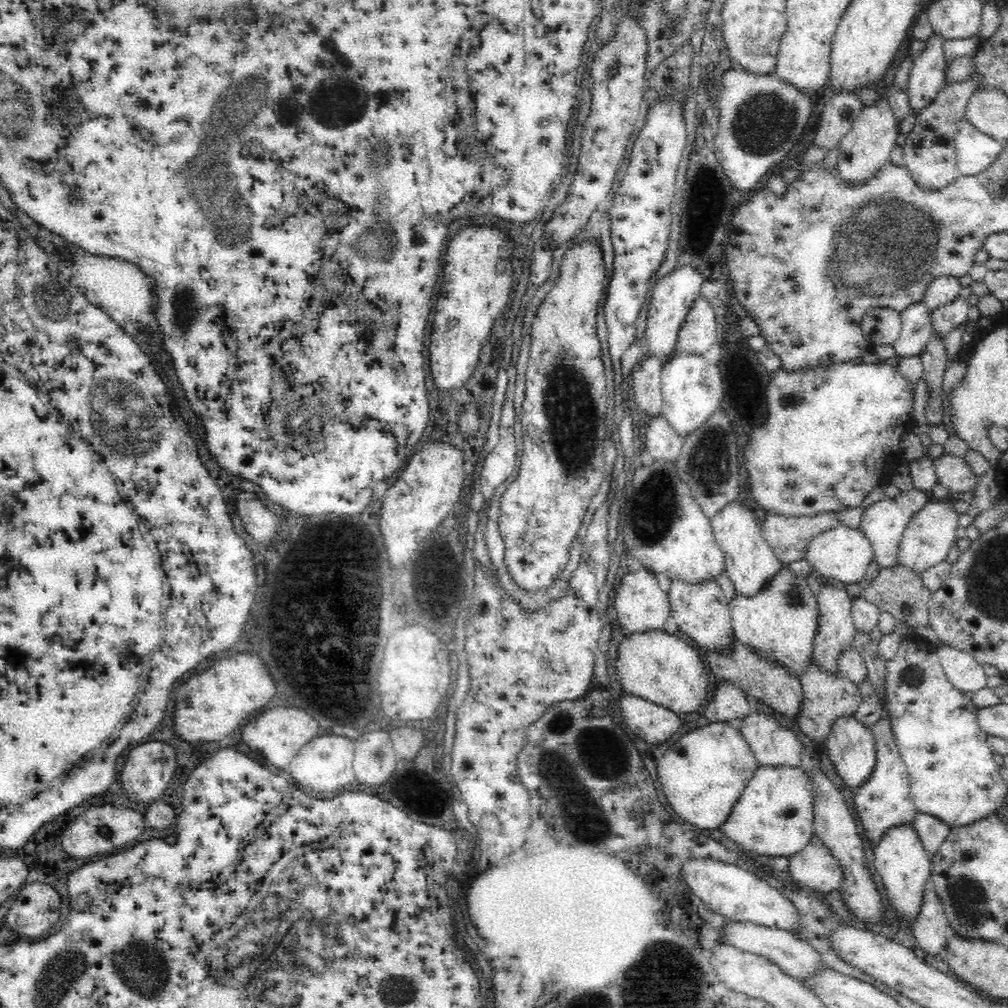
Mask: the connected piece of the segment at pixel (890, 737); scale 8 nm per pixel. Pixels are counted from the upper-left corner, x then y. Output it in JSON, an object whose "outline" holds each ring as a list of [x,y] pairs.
{"outline":[[[884,714],[876,722],[876,726],[872,726],[871,731],[875,738],[876,766],[870,780],[864,786],[860,786],[855,793],[854,808],[864,829],[862,836],[870,844],[870,852],[874,852],[878,844],[881,844],[881,841],[890,832],[890,829],[913,825],[918,813],[910,797],[911,786],[907,768],[898,750],[889,715]]]}

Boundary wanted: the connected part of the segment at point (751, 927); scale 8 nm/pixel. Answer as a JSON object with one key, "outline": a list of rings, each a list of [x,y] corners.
{"outline":[[[725,920],[726,922],[722,922],[722,926],[720,926],[722,943],[728,943],[744,952],[752,952],[762,956],[795,979],[803,979],[806,975],[813,973],[816,967],[822,966],[820,955],[803,940],[796,937],[792,931],[776,927],[775,925],[758,924],[750,920]]]}

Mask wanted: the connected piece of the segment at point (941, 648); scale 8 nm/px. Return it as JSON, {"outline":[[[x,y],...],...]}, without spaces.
{"outline":[[[944,644],[937,645],[936,654],[945,676],[954,688],[967,695],[986,688],[986,678],[989,676],[982,664],[976,662],[970,654]]]}

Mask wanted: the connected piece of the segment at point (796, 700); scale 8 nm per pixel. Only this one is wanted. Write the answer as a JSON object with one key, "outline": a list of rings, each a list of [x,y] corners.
{"outline":[[[735,639],[734,652],[730,652],[730,656],[720,656],[715,652],[705,652],[704,655],[718,682],[735,686],[746,696],[752,696],[758,704],[766,706],[767,712],[778,714],[778,716],[786,718],[788,722],[796,724],[802,704],[804,704],[804,691],[802,691],[799,679],[796,676],[790,676],[785,670],[775,666],[773,662],[767,662],[749,650],[750,648],[744,648]]]}

